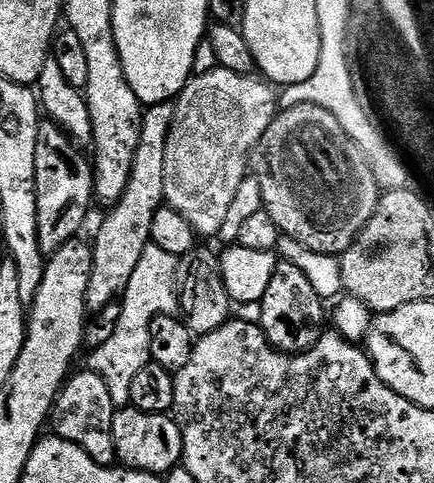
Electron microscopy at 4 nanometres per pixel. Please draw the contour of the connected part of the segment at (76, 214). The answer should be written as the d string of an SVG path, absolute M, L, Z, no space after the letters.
M49 120L43 121L38 127L36 136L36 228L38 243L43 255L49 256L60 252L64 244L75 241L90 214L90 202L94 196L94 168L89 157L81 154L79 147L62 129Z

